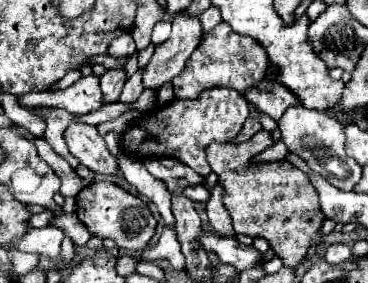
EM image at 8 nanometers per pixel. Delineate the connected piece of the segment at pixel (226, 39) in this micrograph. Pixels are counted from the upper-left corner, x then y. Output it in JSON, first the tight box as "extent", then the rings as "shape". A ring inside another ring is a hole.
{"extent":[172,22,268,98],"shape":[[[220,22],[210,32],[202,34],[198,48],[190,54],[180,76],[172,80],[176,98],[198,98],[198,94],[212,86],[228,86],[244,94],[250,86],[262,82],[268,66],[264,48],[254,39],[236,34],[230,24]]]}

